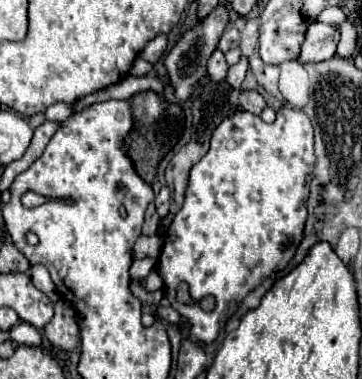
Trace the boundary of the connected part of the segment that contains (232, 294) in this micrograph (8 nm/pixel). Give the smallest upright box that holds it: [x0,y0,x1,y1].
[154,107,314,343]

